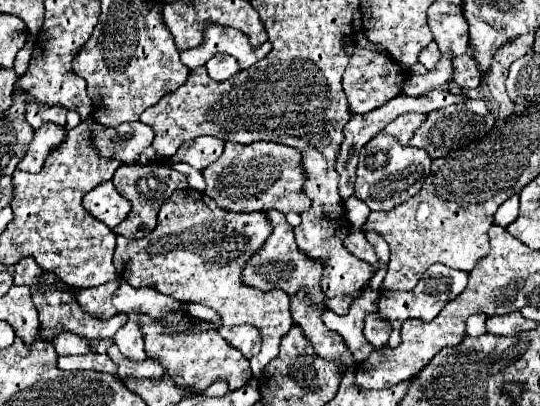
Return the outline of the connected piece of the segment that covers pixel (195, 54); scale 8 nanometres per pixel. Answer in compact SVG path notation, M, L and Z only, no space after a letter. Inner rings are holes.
M208 23L204 27L204 39L198 47L180 51L180 59L188 69L196 69L200 65L206 65L208 59L212 59L216 53L228 53L238 59L242 69L254 65L262 57L268 55L272 45L266 41L260 47L252 47L248 37L244 37L238 29L228 29L216 23Z

